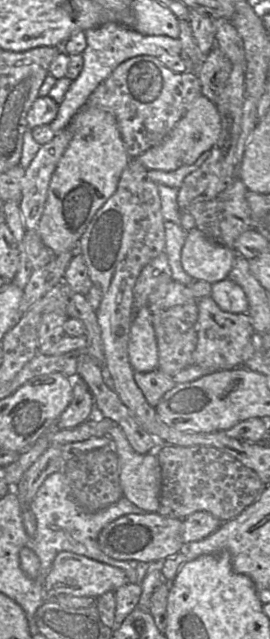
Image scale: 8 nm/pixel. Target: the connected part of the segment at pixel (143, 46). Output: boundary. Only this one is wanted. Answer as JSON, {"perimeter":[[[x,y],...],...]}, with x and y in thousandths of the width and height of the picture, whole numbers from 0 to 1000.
{"perimeter":[[[396,34],[315,50],[322,70],[304,81],[307,106],[252,138],[230,160],[215,164],[207,185],[181,194],[204,207],[219,207],[256,196],[281,177],[315,166],[341,144],[459,95],[519,86],[589,89],[619,81],[633,86],[667,86],[674,69],[663,59],[619,55],[530,55],[485,42],[433,34]]]}

